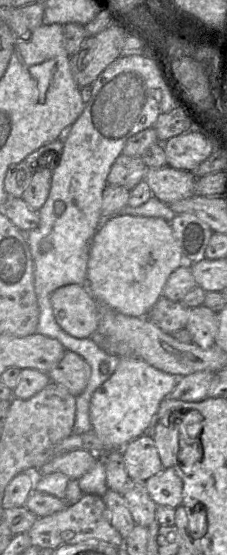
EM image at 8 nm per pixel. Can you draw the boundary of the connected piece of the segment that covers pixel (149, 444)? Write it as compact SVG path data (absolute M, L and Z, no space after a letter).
M149 433L131 440L122 451L125 469L131 481L145 482L164 469L155 442Z

